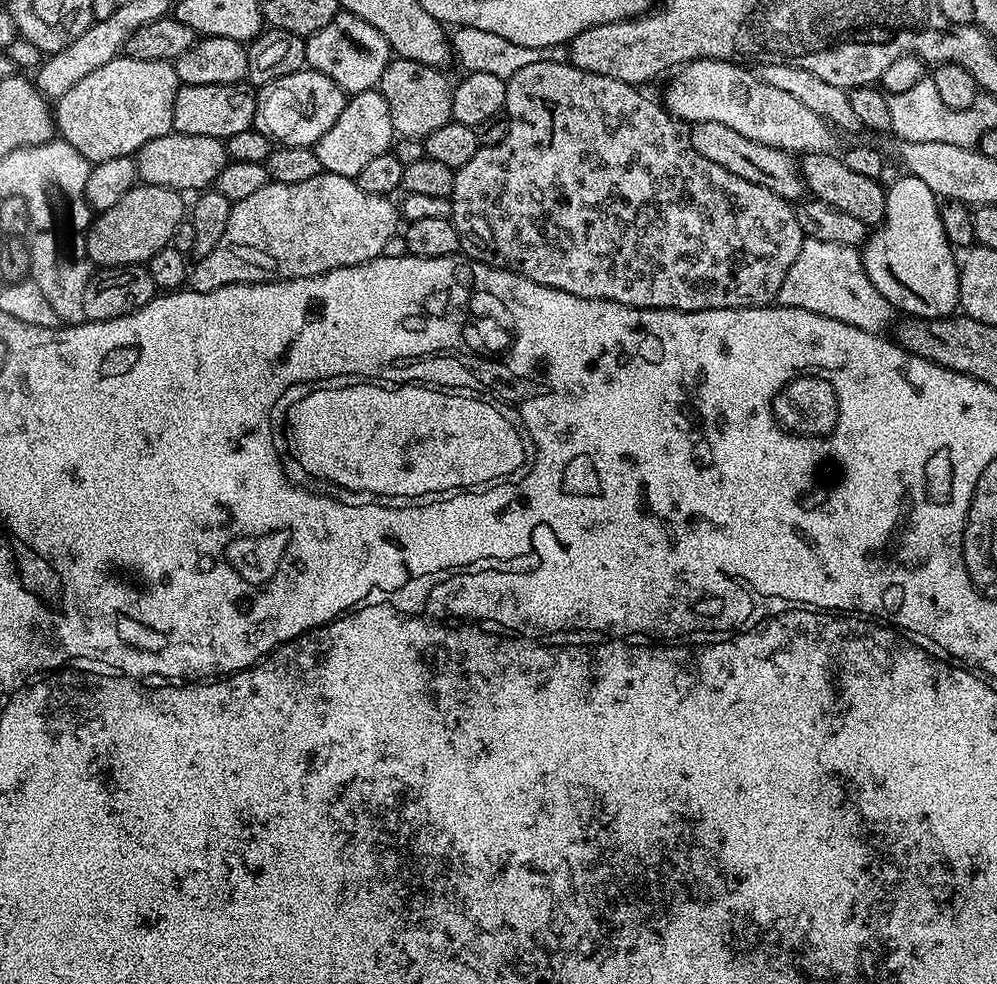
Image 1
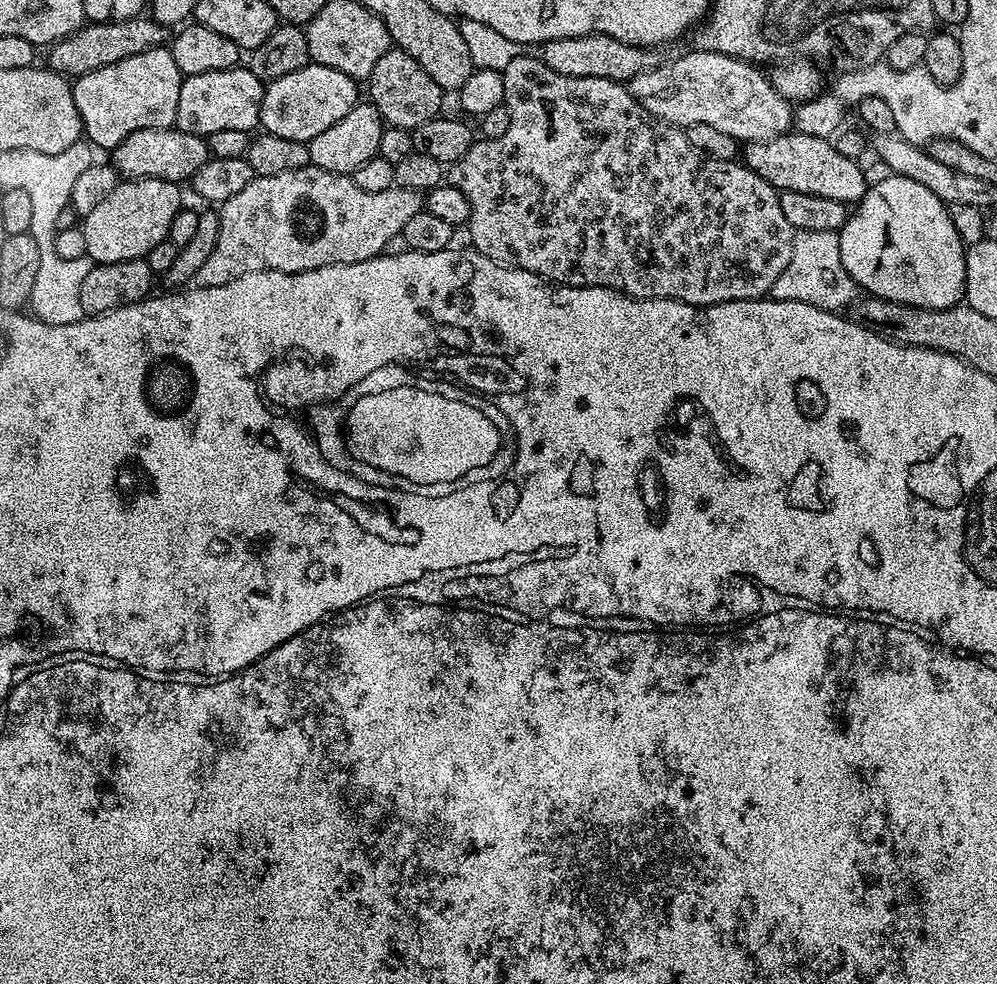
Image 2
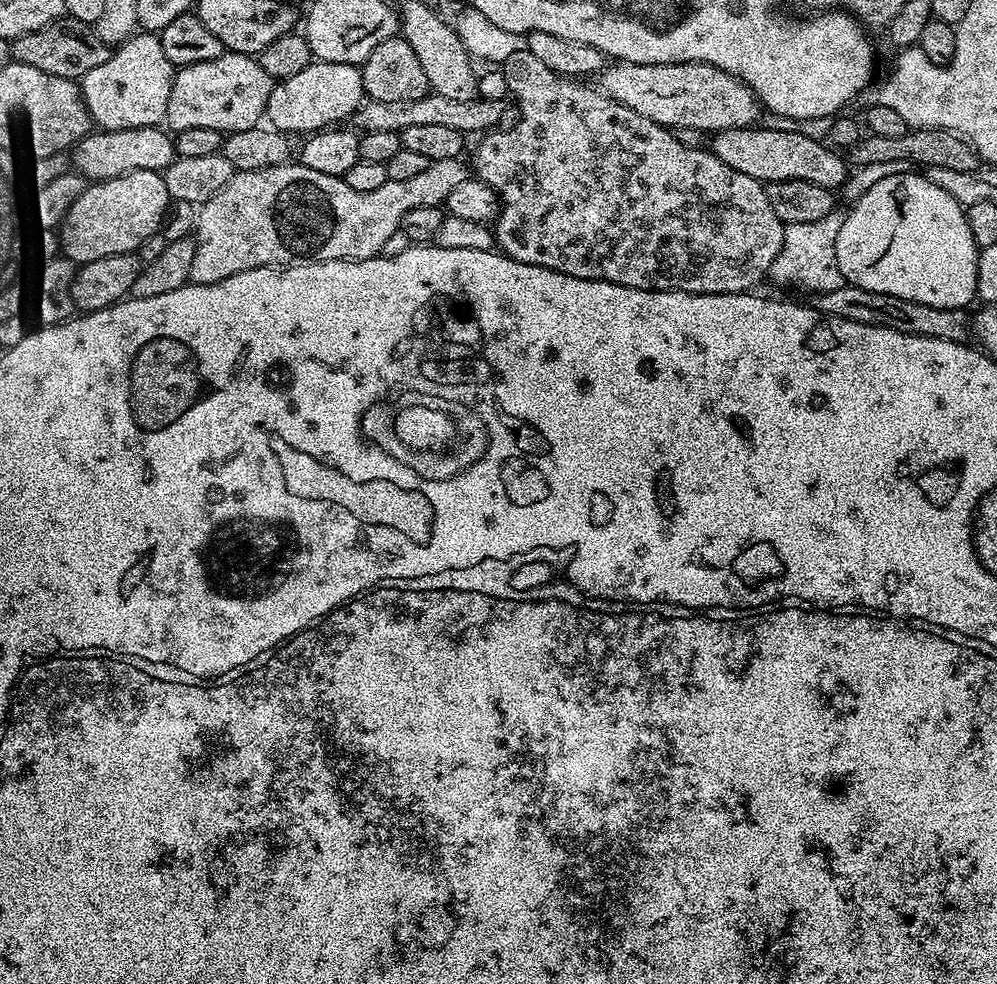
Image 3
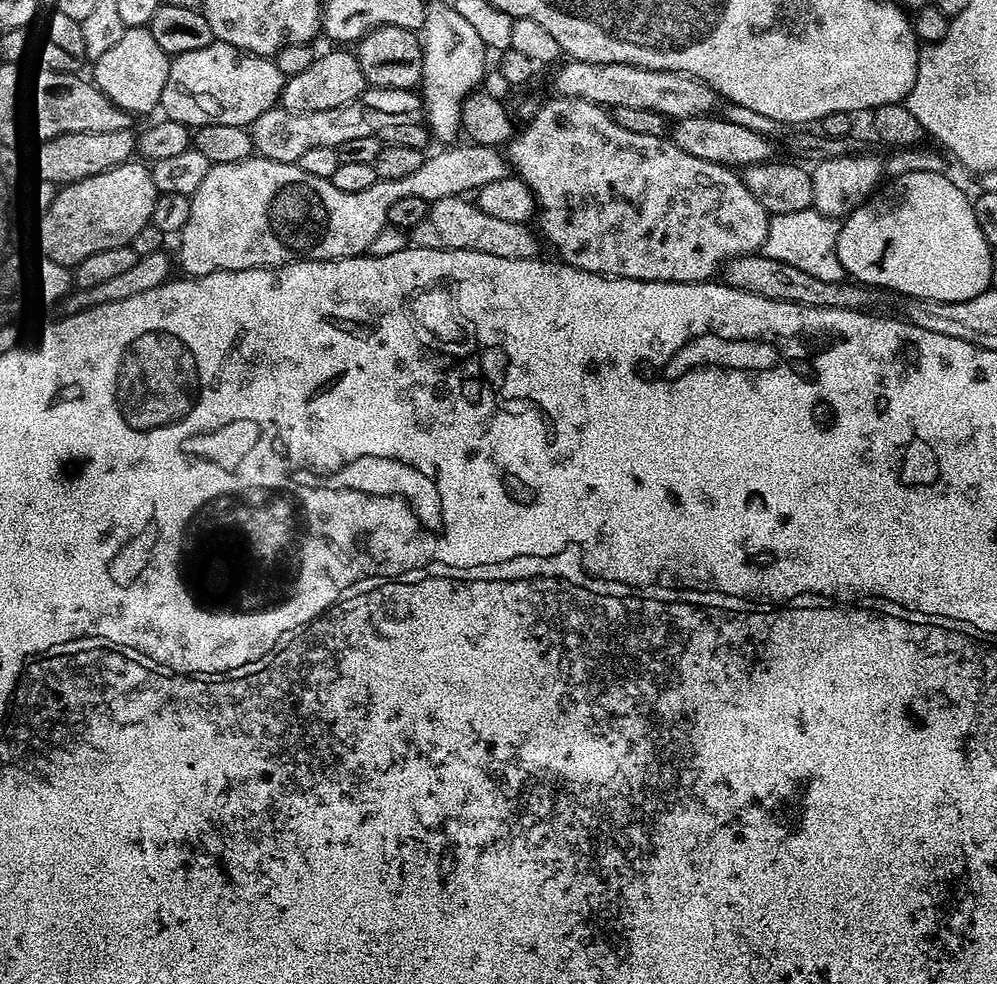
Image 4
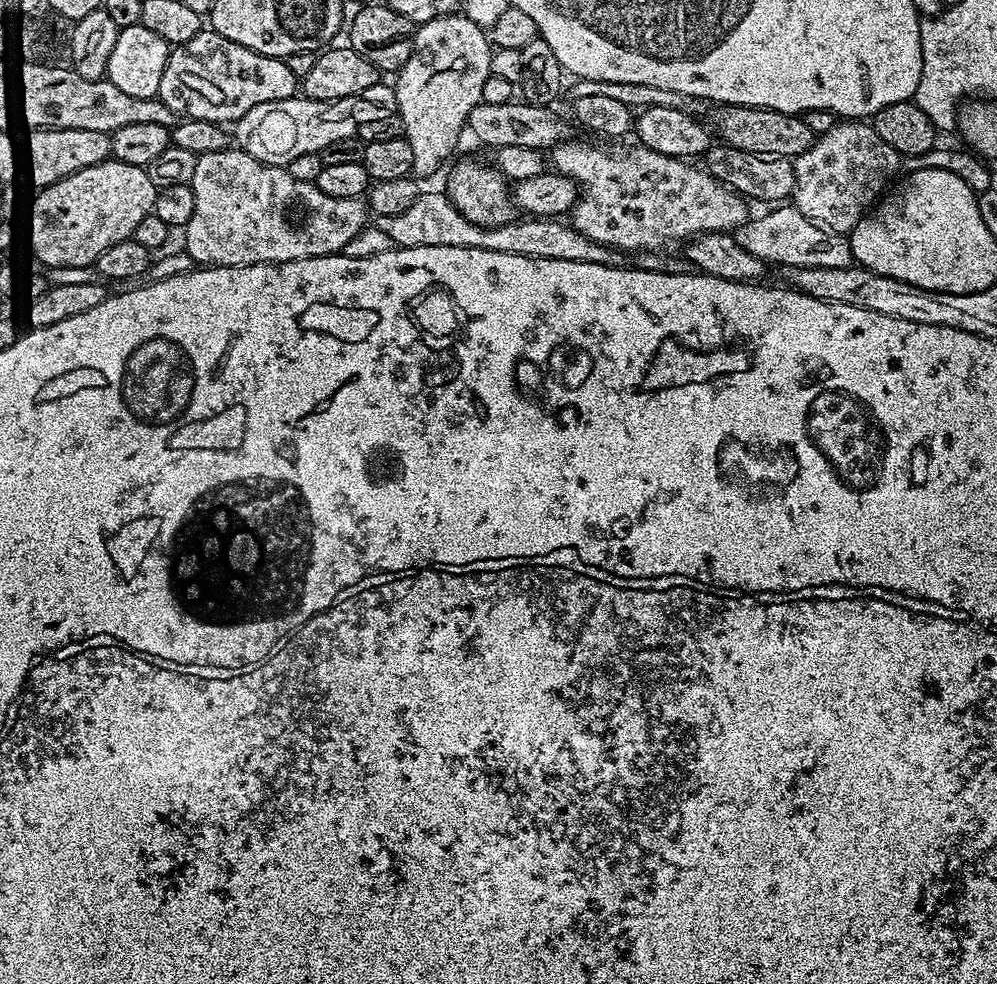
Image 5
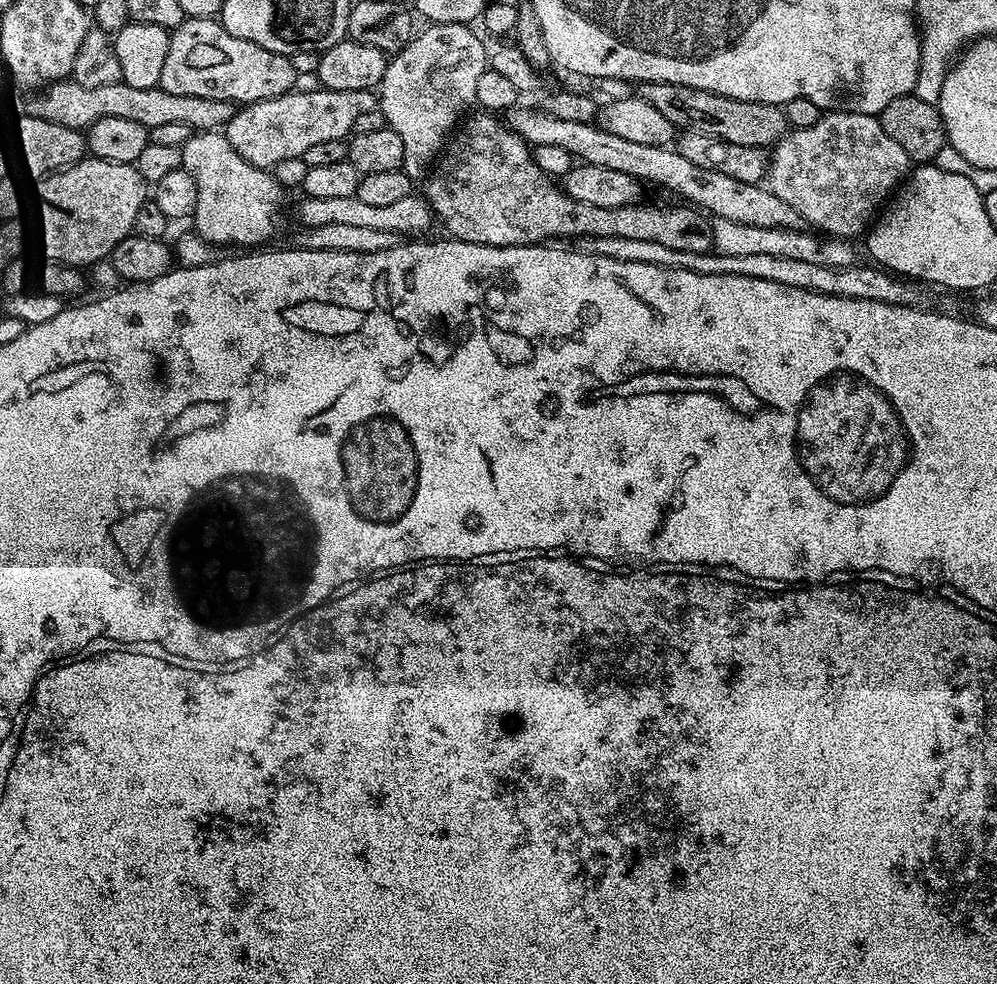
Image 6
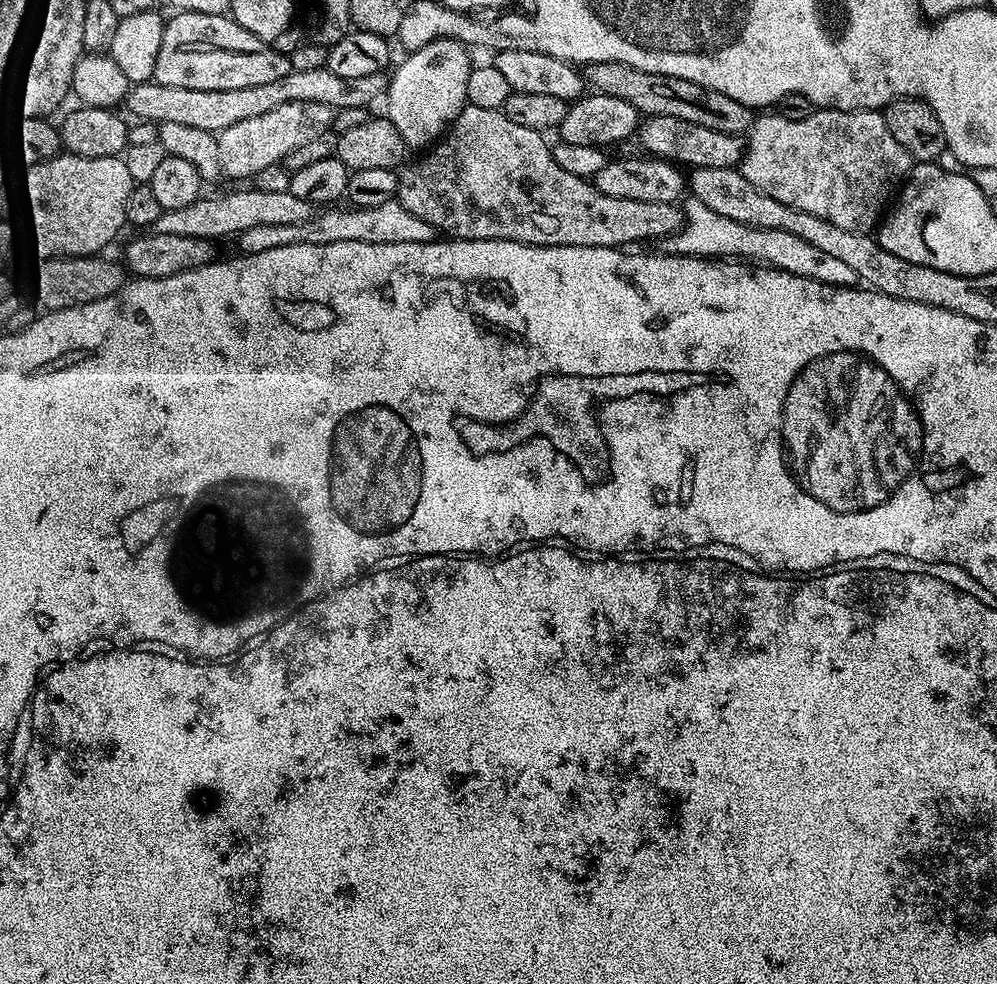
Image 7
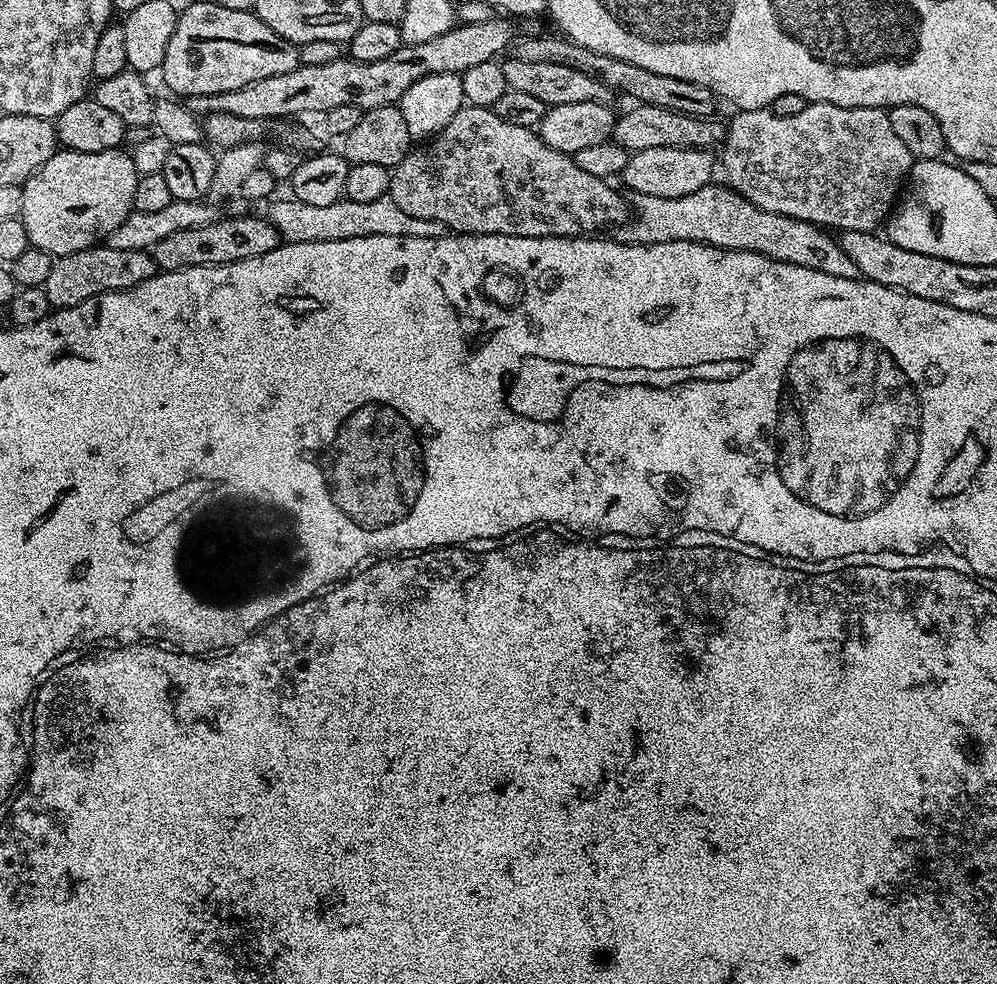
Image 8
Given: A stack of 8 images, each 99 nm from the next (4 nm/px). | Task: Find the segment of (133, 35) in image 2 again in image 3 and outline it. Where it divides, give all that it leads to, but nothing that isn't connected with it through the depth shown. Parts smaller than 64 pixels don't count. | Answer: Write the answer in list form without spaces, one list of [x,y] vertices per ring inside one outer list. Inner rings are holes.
[[[61,18],[42,26],[42,30],[22,34],[17,40],[11,41],[11,59],[15,63],[34,66],[46,74],[74,81],[79,81],[87,72],[94,70],[94,66],[102,66],[102,62],[106,62],[112,53],[113,49],[96,36],[93,25],[71,18]]]

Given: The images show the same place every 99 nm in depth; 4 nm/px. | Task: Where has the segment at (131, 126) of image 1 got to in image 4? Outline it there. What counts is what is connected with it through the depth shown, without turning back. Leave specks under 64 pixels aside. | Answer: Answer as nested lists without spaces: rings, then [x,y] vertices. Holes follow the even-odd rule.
[[[125,28],[122,39],[106,54],[95,57],[96,76],[94,83],[118,107],[129,114],[136,112],[152,112],[161,107],[160,99],[166,90],[168,81],[168,65],[170,57],[167,52],[154,42],[154,34],[148,28]]]

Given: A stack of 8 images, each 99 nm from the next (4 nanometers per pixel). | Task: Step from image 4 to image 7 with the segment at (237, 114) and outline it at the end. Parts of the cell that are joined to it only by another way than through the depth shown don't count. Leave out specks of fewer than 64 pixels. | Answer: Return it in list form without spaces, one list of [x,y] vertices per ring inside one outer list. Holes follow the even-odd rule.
[[[183,10],[177,13],[173,20],[169,19],[164,25],[164,45],[156,63],[155,83],[186,86],[186,90],[242,90],[242,86],[263,86],[266,82],[286,78],[286,74],[292,71],[292,61],[285,53],[240,26],[231,15],[215,16]]]

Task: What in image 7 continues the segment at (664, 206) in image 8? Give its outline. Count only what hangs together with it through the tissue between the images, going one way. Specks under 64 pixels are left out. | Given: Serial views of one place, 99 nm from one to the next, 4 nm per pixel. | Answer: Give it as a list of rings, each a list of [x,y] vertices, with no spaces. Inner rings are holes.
[[[695,198],[683,205],[684,227],[675,236],[666,236],[659,241],[661,253],[670,256],[702,256],[705,258],[739,258],[744,262],[759,262],[770,268],[781,268],[784,272],[798,274],[802,278],[814,278],[823,284],[836,284],[840,288],[850,288],[860,284],[854,269],[845,266],[839,258],[822,254],[815,246],[810,246],[803,238],[786,234],[786,230],[762,230],[734,222],[723,214],[714,214],[710,206],[702,206]]]

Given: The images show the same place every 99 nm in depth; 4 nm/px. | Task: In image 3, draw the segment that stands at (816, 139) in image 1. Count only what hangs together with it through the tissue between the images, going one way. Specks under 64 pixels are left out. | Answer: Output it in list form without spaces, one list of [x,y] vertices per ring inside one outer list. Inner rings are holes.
[[[614,62],[603,69],[600,78],[598,84],[601,91],[616,102],[671,129],[691,127],[706,134],[715,134],[723,129],[753,127],[762,114],[752,88],[712,64]]]

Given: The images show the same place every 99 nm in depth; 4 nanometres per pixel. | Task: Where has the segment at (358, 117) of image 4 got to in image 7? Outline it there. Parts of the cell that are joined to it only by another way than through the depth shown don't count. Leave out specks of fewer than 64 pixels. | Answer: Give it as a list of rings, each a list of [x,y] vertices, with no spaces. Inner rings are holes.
[[[290,102],[258,118],[246,118],[235,126],[226,126],[226,130],[216,136],[216,145],[220,148],[220,169],[232,180],[251,181],[258,170],[283,162],[290,150],[321,139],[324,131],[331,129],[333,124],[334,110],[322,102]]]

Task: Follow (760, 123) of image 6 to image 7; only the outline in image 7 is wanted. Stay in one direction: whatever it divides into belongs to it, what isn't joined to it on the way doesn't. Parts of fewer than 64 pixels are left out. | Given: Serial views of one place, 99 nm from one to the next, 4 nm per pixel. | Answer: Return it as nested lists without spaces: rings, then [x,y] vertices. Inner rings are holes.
[[[592,63],[583,67],[582,74],[585,81],[591,87],[594,86],[595,91],[630,102],[646,118],[650,116],[681,118],[688,122],[696,122],[700,126],[736,135],[747,133],[754,119],[753,109],[746,107],[744,103],[688,79],[638,70],[626,63]]]

